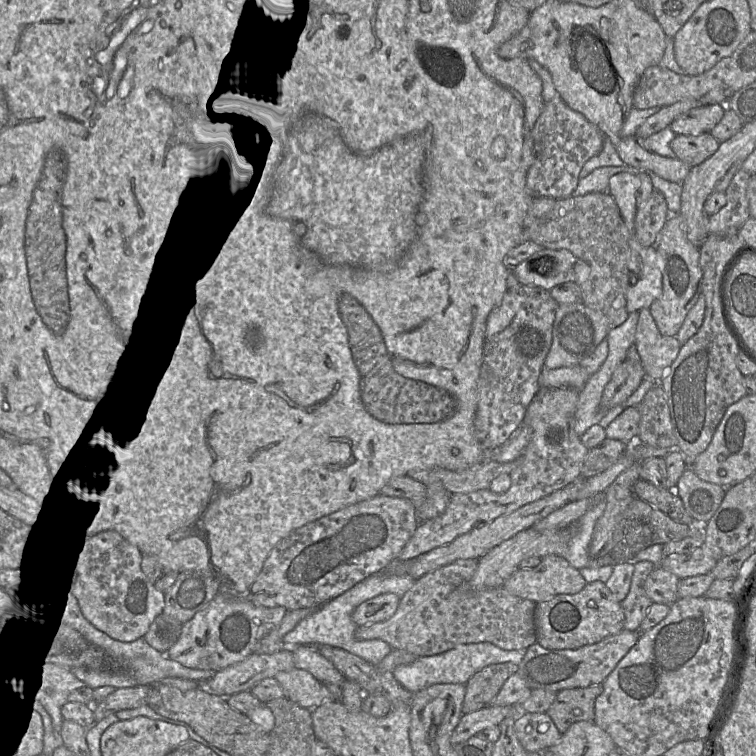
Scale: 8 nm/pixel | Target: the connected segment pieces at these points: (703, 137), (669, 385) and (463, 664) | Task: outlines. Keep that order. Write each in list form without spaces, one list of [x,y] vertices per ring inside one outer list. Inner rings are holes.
[[[710,132],[698,135],[676,135],[670,142],[670,148],[676,158],[690,168],[713,155],[719,145],[720,142]]]
[[[708,234],[700,244],[701,293],[706,302],[703,323],[698,332],[681,345],[677,358],[659,381],[667,399],[673,433],[677,438],[677,449],[683,454],[687,467],[692,466],[697,457],[706,450],[727,408],[747,395],[744,376],[736,365],[736,345],[725,327],[718,294],[718,281],[723,266],[742,243],[738,234]]]
[[[489,642],[459,644],[444,653],[418,657],[411,664],[397,666],[393,674],[399,684],[415,694],[434,684],[466,684],[475,673],[491,664],[512,662],[519,665],[525,653],[526,649],[508,651]]]

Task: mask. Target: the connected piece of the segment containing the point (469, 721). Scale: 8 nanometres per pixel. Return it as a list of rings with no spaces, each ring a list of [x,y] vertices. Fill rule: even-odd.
[[[488,705],[477,711],[463,714],[452,734],[451,742],[456,746],[486,728],[499,726],[507,716],[517,711],[517,707]]]

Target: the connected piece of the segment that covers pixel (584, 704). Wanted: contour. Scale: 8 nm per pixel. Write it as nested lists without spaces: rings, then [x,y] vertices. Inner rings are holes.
[[[602,684],[560,690],[546,713],[564,734],[575,722],[594,720],[595,700],[602,692]]]

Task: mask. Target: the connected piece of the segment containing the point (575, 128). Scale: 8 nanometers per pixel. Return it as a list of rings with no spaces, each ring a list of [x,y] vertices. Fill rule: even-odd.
[[[560,96],[544,102],[532,129],[535,160],[526,174],[526,188],[532,196],[559,200],[574,192],[579,173],[591,157],[602,150],[604,135],[581,113],[569,108]]]

